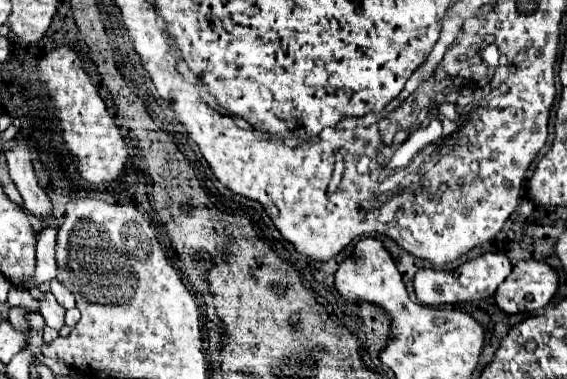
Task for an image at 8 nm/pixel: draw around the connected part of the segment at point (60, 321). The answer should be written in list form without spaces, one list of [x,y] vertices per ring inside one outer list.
[[[47,291],[45,297],[41,299],[41,315],[43,315],[47,327],[53,327],[59,331],[65,325],[65,309],[55,301],[51,291]]]

